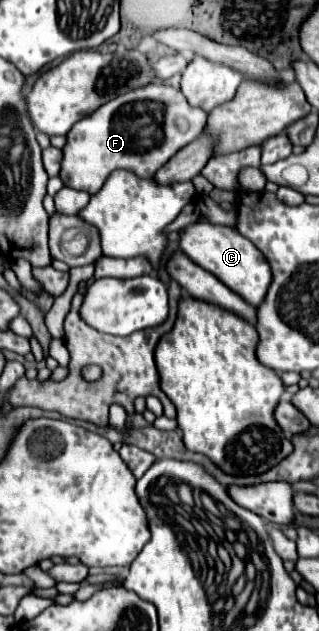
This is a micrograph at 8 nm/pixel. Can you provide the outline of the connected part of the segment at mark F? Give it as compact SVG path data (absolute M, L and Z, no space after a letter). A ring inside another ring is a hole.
M147 84L99 106L95 114L79 120L67 132L59 178L73 190L97 194L113 170L131 170L139 178L151 178L177 150L199 138L207 124L207 112L187 104L181 90L165 84Z

